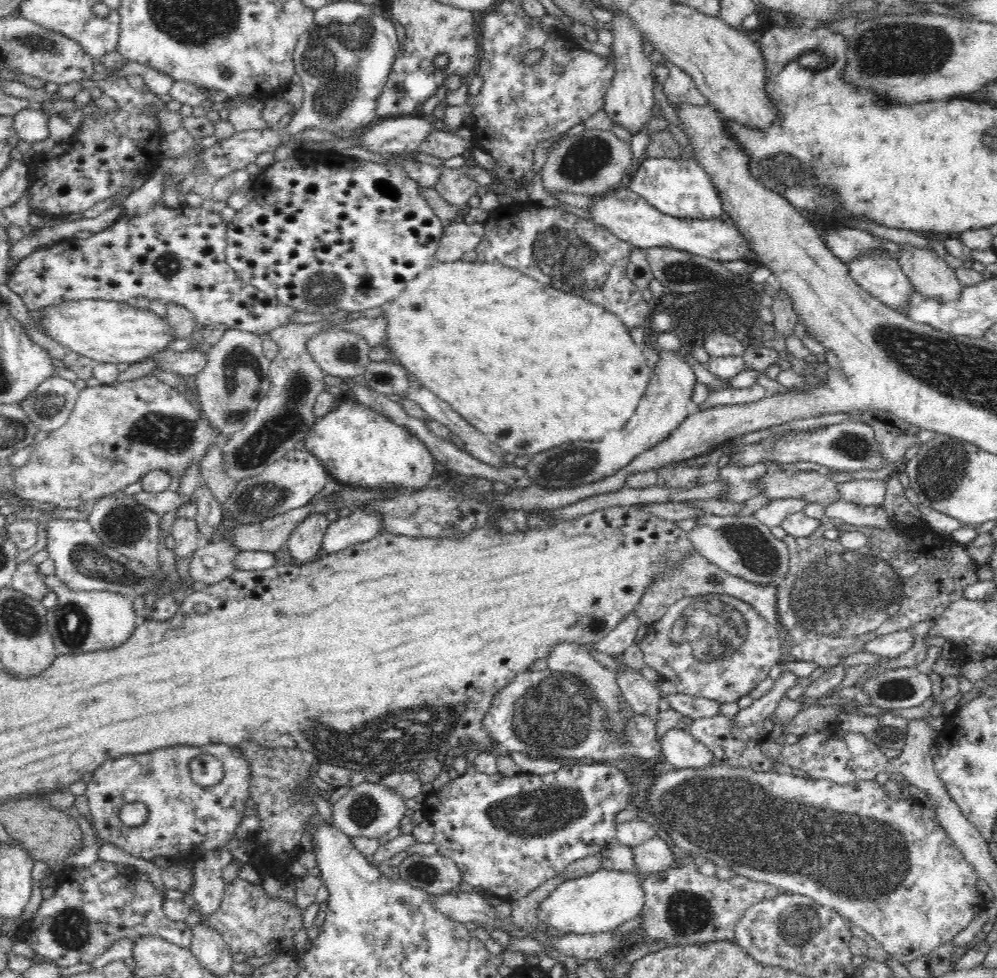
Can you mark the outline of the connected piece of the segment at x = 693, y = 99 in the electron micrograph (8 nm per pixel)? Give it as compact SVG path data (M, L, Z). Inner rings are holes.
M663 61L663 63L669 70L663 85L663 92L672 107L678 108L682 102L697 104L698 106L710 105L705 96L696 88L690 75L673 62Z

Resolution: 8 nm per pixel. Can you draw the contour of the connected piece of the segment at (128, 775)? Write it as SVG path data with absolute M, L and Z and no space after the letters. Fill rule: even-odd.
M208 744L206 746L180 745L158 748L157 750L128 756L120 756L114 760L106 760L93 772L91 781L87 783L85 795L88 799L91 822L95 839L102 845L110 842L118 848L142 860L152 858L190 858L197 859L206 851L225 846L235 837L238 824L244 819L244 803L250 797L251 768L237 746L228 744ZM200 754L212 754L224 767L224 778L212 787L204 788L191 779L190 762ZM130 802L143 802L149 815L140 826L126 827L120 820L120 808Z

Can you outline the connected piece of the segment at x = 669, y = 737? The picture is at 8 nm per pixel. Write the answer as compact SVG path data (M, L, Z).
M684 725L667 730L660 740L662 758L677 769L712 765L712 753L696 741Z

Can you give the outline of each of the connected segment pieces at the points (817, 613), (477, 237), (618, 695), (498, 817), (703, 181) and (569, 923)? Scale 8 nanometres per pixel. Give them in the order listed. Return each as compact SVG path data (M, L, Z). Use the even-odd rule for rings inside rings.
M829 521L822 522L810 536L806 537L789 535L781 526L770 528L770 531L772 531L772 534L774 534L778 540L784 541L790 551L788 574L784 576L782 583L777 587L778 617L780 617L780 625L782 625L784 631L788 633L790 640L794 641L794 646L788 650L788 656L786 656L786 661L788 662L816 662L816 664L819 664L820 667L824 668L840 665L841 660L849 654L862 651L864 644L868 641L876 640L877 637L892 632L910 630L922 621L940 618L940 616L943 615L944 610L946 610L951 603L963 599L963 592L967 586L976 584L976 582L980 581L978 580L978 575L976 575L978 565L975 563L975 560L972 560L972 557L968 552L965 551L964 545L955 540L948 539L948 535L936 535L936 533L930 530L930 526L928 526L928 523L925 521L918 522L917 526L916 524L901 524L901 522L894 522L894 530L883 530L883 528L876 527L860 527L848 523L844 523L841 526L835 526ZM830 528L836 528L836 530L838 530L838 537L835 540L829 540L823 537L824 531Z
M464 221L445 223L435 261L450 263L461 260L466 252L478 248L483 236L483 223L467 224Z
M566 642L558 644L551 651L547 664L550 671L568 673L588 685L592 689L592 694L599 700L600 706L607 712L607 729L615 734L624 734L624 722L635 714L628 701L624 699L620 686L617 686L616 672L606 669L603 664L596 661L584 646Z
M470 762L463 774L458 775L456 779L449 780L448 784L443 786L441 790L431 791L425 796L423 804L423 816L432 823L434 828L434 836L432 842L437 846L437 852L442 856L452 859L458 865L458 869L462 873L462 880L468 882L469 885L476 888L481 888L496 894L498 898L507 899L509 901L517 901L524 896L528 896L530 892L536 891L540 885L544 884L546 880L554 878L576 860L583 859L596 852L601 852L604 846L611 846L616 839L616 814L620 810L628 808L636 809L632 806L632 796L634 790L632 783L628 782L623 771L616 766L604 764L599 762L597 764L568 764L564 763L558 772L550 774L532 774L532 773L518 773L514 776L504 776L498 772L493 775L487 775L483 772L478 772L473 766L474 762Z
M642 158L624 185L644 198L656 211L679 219L720 219L723 203L704 168L688 158Z
M598 869L580 878L565 880L538 907L538 921L562 933L596 934L612 931L624 922L640 916L645 893L642 878L634 871Z

